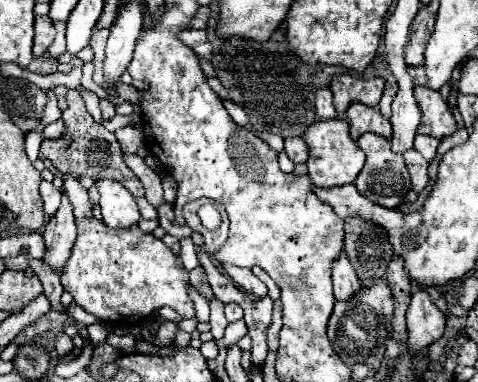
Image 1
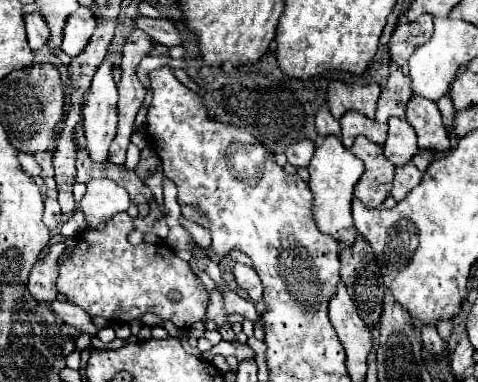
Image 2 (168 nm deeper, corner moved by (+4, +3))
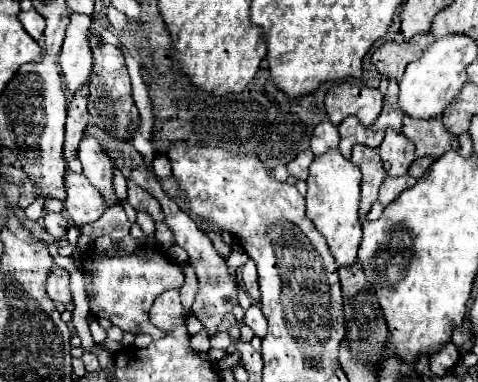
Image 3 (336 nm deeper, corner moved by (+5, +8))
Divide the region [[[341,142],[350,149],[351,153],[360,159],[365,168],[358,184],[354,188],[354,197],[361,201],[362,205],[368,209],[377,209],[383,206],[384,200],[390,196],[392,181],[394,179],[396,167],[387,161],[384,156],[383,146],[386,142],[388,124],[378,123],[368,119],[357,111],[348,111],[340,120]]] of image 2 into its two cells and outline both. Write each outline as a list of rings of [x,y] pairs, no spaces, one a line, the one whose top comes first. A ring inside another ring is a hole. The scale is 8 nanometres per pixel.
[[[348,111],[340,120],[341,142],[350,149],[356,137],[363,136],[375,144],[384,146],[387,138],[388,124],[368,119],[357,111]]]
[[[356,137],[350,151],[360,159],[365,168],[354,188],[354,197],[368,209],[383,206],[390,196],[396,167],[387,161],[383,146],[375,144],[367,137]]]

